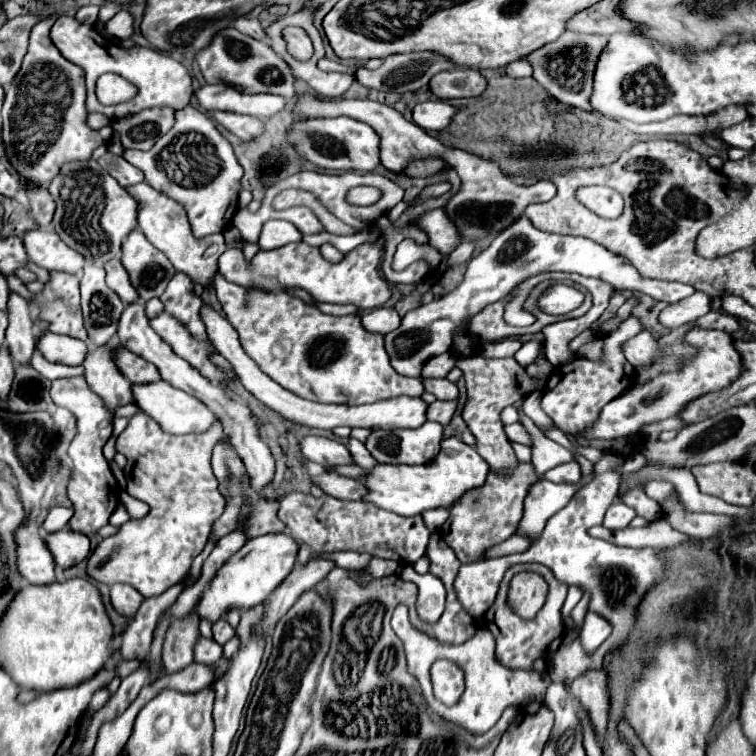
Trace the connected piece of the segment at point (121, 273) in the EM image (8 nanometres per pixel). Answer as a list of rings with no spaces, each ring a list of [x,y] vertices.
[[[119,257],[111,259],[105,265],[105,269],[107,269],[107,285],[121,297],[121,301],[127,303],[127,305],[129,303],[137,303],[139,301],[139,293],[131,285],[131,281],[127,277],[127,271],[121,265],[121,259]]]

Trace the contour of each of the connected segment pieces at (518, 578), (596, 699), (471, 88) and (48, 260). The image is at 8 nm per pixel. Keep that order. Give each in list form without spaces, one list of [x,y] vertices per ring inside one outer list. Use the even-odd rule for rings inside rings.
[[[517,573],[511,579],[507,603],[511,609],[523,617],[531,619],[533,611],[539,611],[547,597],[547,583],[537,573]]]
[[[585,671],[571,683],[571,693],[579,701],[581,707],[589,711],[589,717],[593,721],[593,727],[597,731],[599,741],[605,735],[607,727],[607,689],[605,689],[605,673],[603,671]]]
[[[455,67],[451,71],[437,73],[429,83],[431,91],[441,99],[461,99],[461,97],[477,97],[485,91],[487,79],[475,69]]]
[[[33,229],[25,233],[23,241],[25,241],[29,261],[33,261],[37,267],[43,267],[47,271],[71,273],[71,275],[79,275],[83,271],[85,265],[83,255],[67,247],[55,235],[55,231]]]

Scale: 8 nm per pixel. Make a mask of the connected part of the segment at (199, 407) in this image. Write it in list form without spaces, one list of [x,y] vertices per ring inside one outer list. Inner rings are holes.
[[[155,381],[155,383],[137,383],[133,385],[133,399],[135,405],[147,413],[149,417],[153,417],[161,429],[165,429],[165,433],[173,433],[173,435],[185,435],[185,433],[201,433],[205,431],[215,415],[211,409],[207,409],[207,405],[203,405],[199,399],[191,397],[185,391],[175,389],[173,385],[167,385],[165,381]]]

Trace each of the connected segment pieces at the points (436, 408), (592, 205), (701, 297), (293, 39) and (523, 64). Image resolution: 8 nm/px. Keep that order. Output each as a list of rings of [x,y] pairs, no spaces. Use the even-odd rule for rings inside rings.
[[[437,399],[427,407],[427,419],[447,425],[451,421],[451,415],[455,409],[457,409],[457,401],[439,401]]]
[[[581,187],[579,201],[603,219],[617,219],[623,213],[623,197],[611,187]]]
[[[697,291],[691,297],[681,299],[679,303],[667,305],[659,313],[659,323],[663,325],[665,331],[673,331],[673,329],[683,327],[685,323],[699,319],[705,313],[709,313],[709,295]]]
[[[287,27],[283,30],[283,37],[287,42],[287,51],[297,61],[309,61],[314,49],[307,33],[299,27]]]
[[[517,59],[511,65],[505,67],[505,73],[509,77],[531,77],[533,75],[533,67],[527,59]]]

